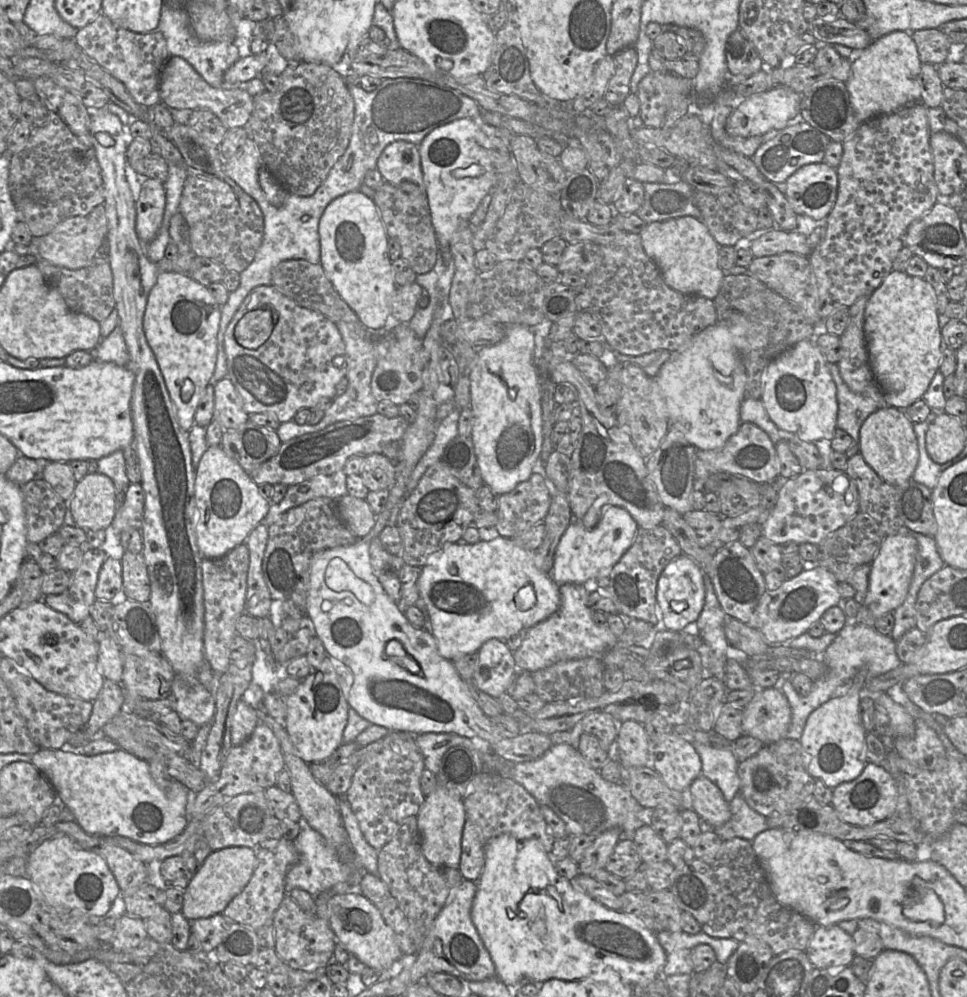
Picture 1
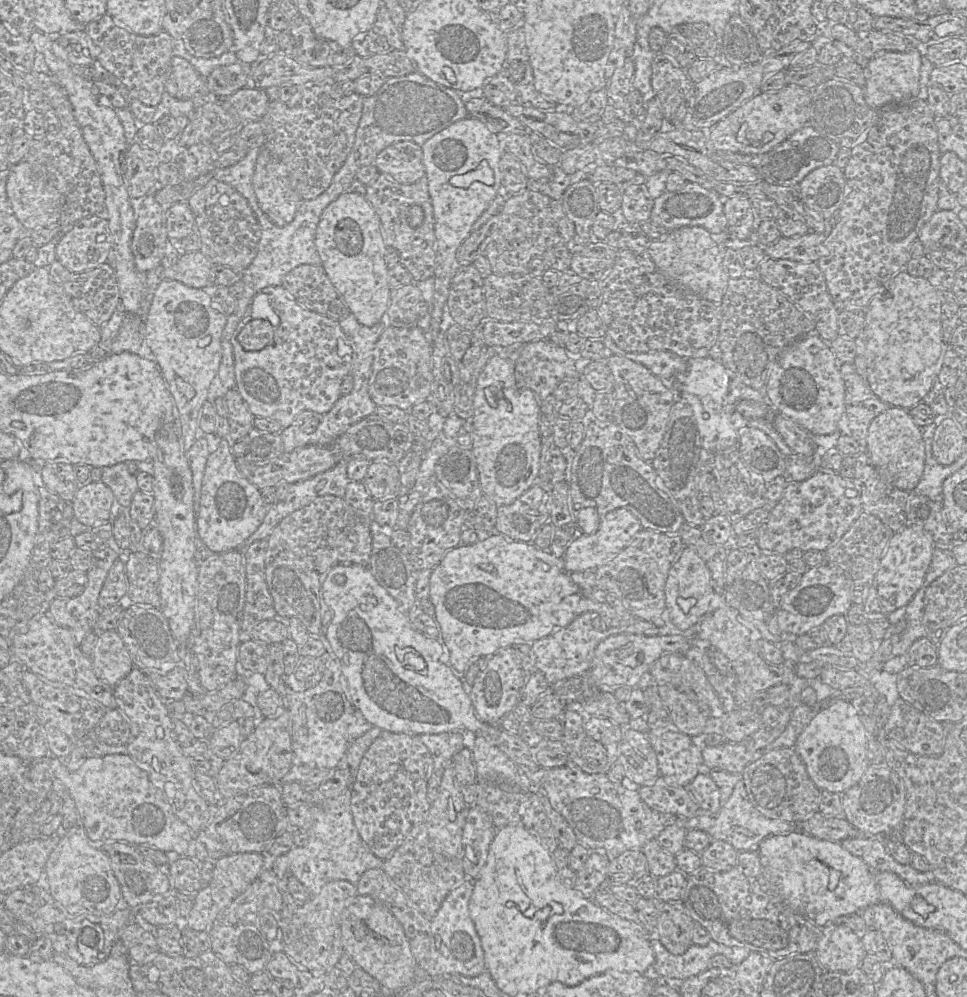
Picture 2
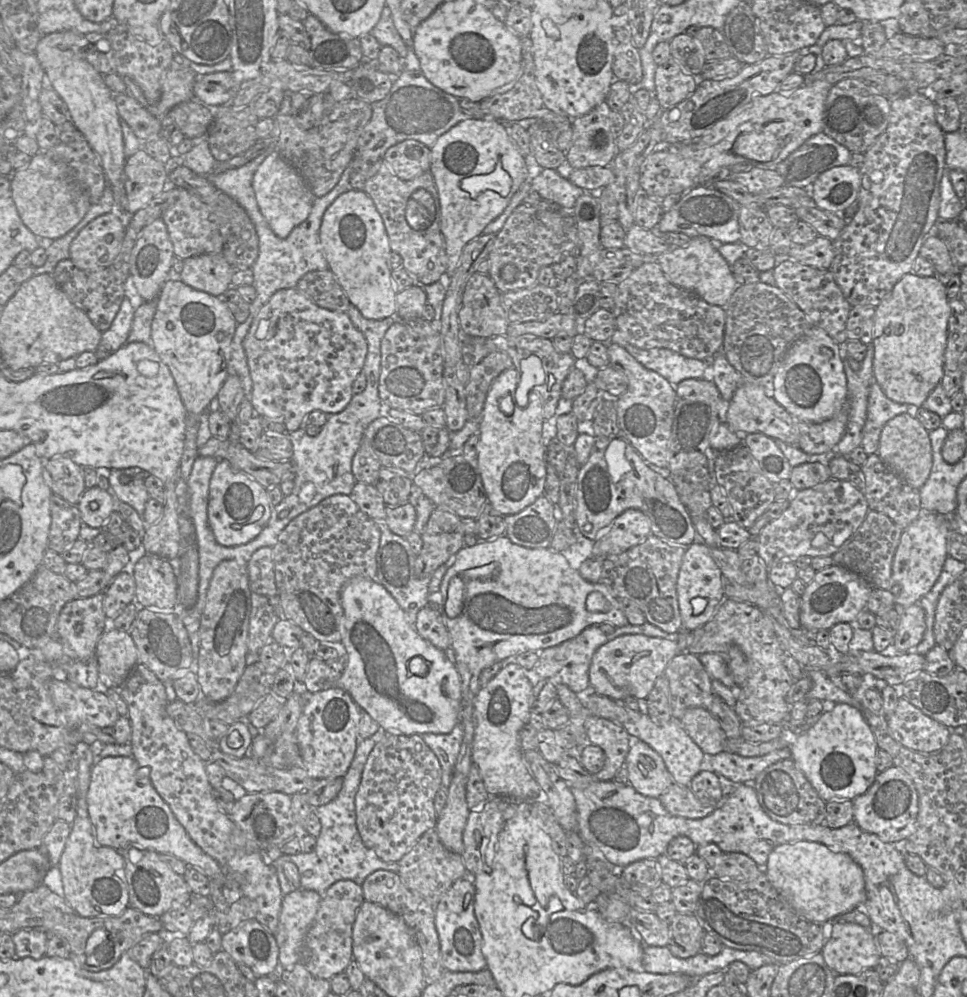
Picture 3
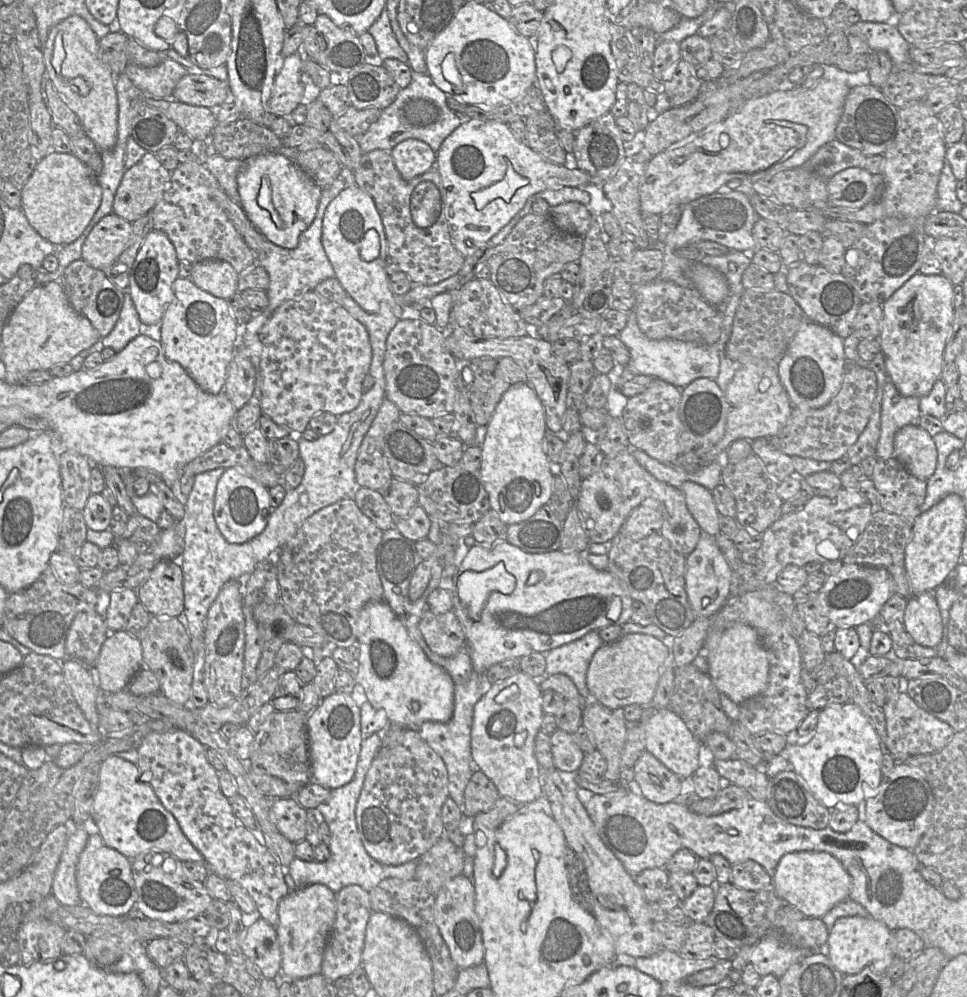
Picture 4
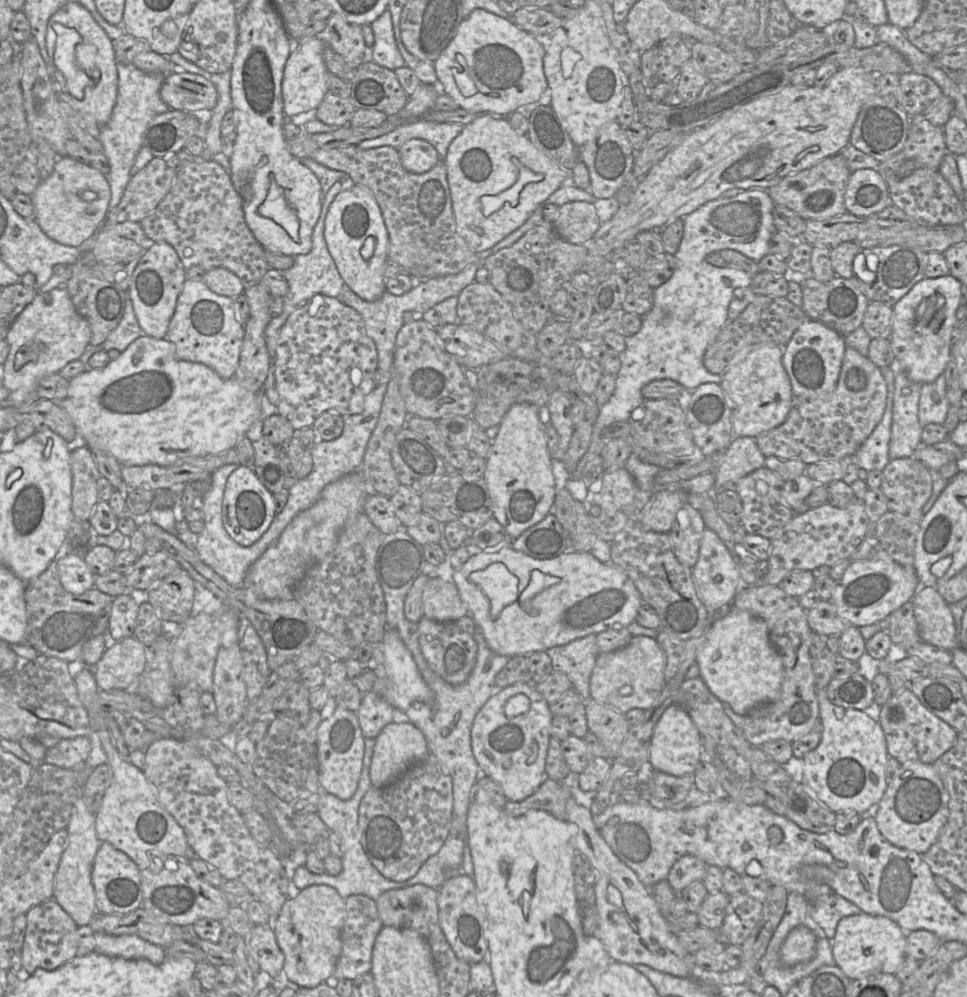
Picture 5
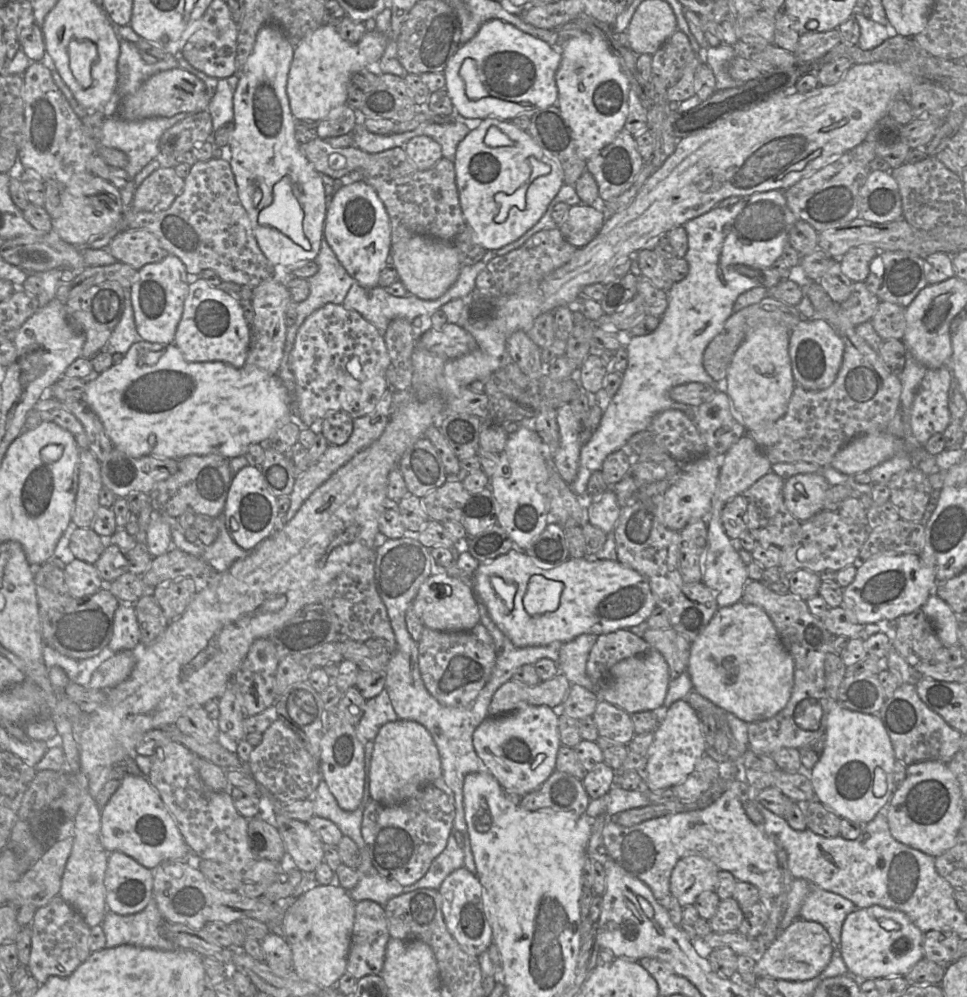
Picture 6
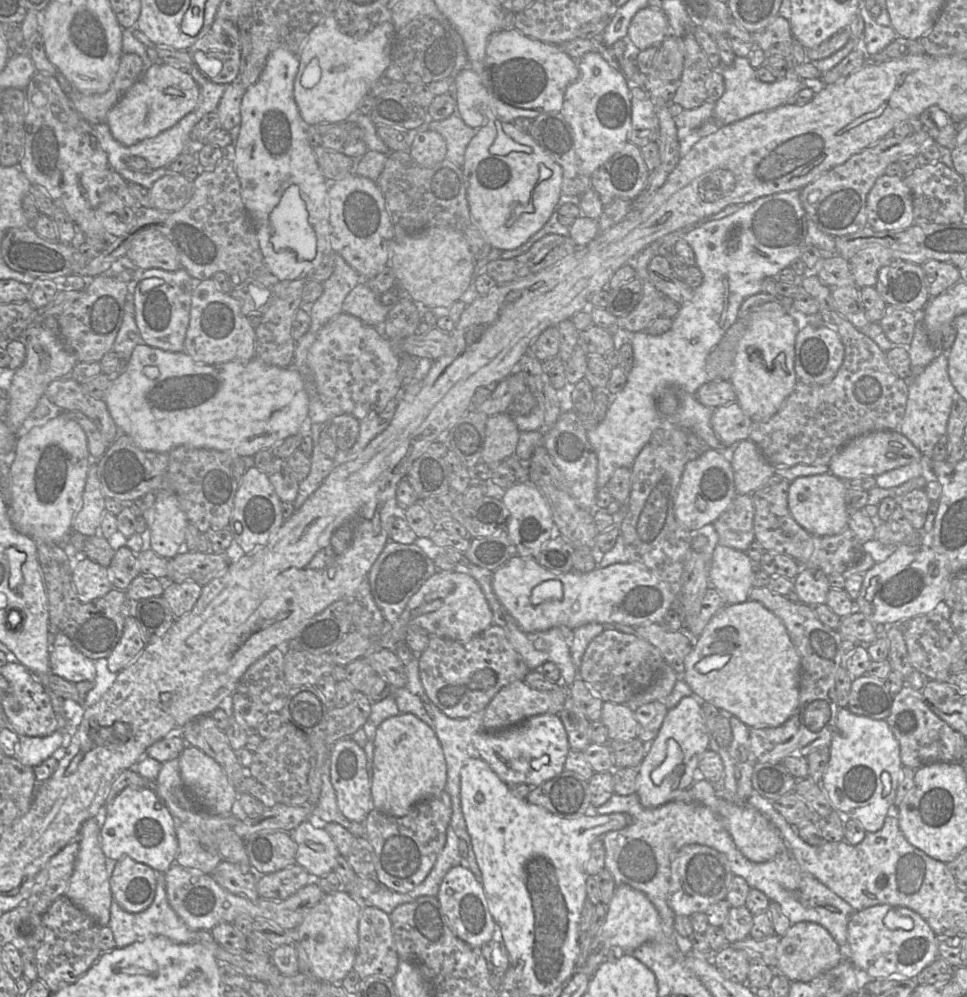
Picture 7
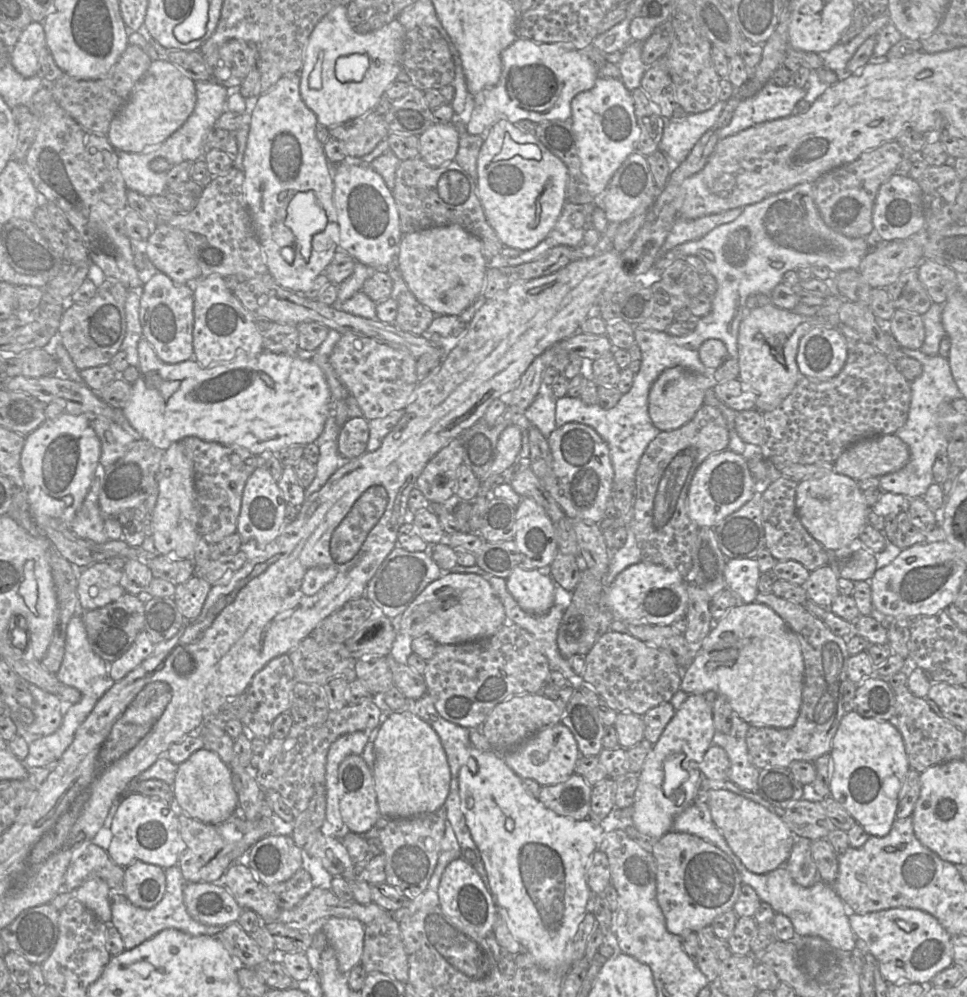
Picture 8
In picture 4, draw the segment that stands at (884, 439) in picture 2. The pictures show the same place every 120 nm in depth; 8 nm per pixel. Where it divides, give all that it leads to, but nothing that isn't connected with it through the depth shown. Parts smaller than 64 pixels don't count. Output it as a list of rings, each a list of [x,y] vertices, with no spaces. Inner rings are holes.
[[[906,425],[894,436],[895,458],[918,479],[927,481],[935,472],[938,452],[933,437],[919,425]]]

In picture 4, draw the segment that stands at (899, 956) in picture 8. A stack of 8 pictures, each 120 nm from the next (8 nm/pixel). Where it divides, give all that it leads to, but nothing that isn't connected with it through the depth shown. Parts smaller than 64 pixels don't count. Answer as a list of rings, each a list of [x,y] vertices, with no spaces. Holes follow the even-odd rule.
[[[871,916],[841,917],[830,930],[825,953],[833,966],[843,975],[858,974],[864,969],[886,973],[895,954],[891,948],[892,931]]]

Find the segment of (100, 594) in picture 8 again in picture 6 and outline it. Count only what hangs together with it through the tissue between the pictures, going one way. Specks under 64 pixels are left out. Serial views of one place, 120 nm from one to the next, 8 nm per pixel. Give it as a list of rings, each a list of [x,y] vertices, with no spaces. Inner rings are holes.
[[[76,558],[65,565],[64,580],[69,593],[75,598],[92,595],[105,586],[93,564]]]

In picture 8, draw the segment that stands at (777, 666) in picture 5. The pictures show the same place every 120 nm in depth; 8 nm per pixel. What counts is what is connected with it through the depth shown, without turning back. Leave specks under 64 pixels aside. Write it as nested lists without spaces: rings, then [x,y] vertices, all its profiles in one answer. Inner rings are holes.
[[[738,604],[716,621],[691,664],[682,669],[680,689],[687,694],[713,691],[727,698],[733,711],[749,725],[788,728],[795,724],[802,703],[804,660],[800,643],[783,619],[765,604]]]

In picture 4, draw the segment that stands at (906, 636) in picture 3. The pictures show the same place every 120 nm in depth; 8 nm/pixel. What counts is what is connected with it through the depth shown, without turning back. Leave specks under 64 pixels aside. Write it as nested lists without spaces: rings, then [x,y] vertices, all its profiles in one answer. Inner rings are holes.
[[[933,592],[912,595],[908,599],[903,625],[919,645],[931,648],[939,645],[944,627]]]

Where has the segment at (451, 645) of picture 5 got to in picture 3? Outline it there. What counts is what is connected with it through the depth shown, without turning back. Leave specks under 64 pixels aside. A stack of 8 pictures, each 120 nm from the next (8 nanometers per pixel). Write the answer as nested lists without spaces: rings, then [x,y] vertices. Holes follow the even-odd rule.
[[[425,606],[419,610],[415,629],[421,637],[435,647],[446,651],[451,646],[451,637],[439,611]]]

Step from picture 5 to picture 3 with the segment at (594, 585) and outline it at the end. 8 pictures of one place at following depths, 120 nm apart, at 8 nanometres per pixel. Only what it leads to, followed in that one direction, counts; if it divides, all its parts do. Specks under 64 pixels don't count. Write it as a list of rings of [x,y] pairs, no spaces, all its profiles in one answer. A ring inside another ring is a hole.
[[[505,534],[494,539],[479,541],[475,545],[464,545],[456,554],[453,565],[440,584],[441,604],[439,612],[451,637],[455,665],[461,679],[461,706],[459,722],[464,736],[448,788],[445,807],[437,818],[435,830],[442,844],[450,851],[462,855],[463,832],[467,823],[469,808],[466,801],[466,785],[472,762],[472,746],[476,729],[475,698],[480,690],[479,676],[483,669],[493,663],[516,656],[524,651],[537,651],[558,645],[574,638],[590,625],[603,622],[621,627],[628,623],[618,597],[615,597],[602,582],[591,583],[573,569],[560,551],[551,547],[527,548],[513,543]]]

